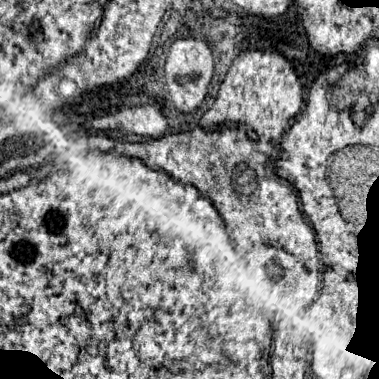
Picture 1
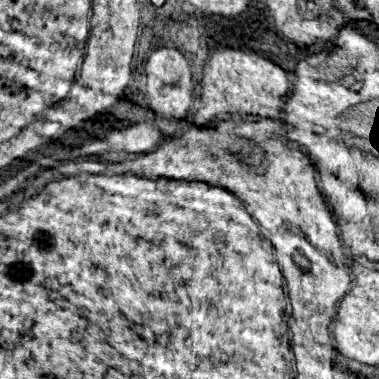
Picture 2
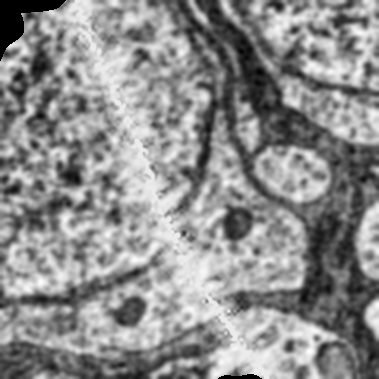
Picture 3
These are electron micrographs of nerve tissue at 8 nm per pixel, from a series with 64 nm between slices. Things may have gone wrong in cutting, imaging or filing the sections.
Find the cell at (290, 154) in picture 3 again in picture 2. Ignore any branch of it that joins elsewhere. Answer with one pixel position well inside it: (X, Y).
(169, 78)

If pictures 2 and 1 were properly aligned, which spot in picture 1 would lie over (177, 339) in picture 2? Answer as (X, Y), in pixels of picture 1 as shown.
(148, 331)

